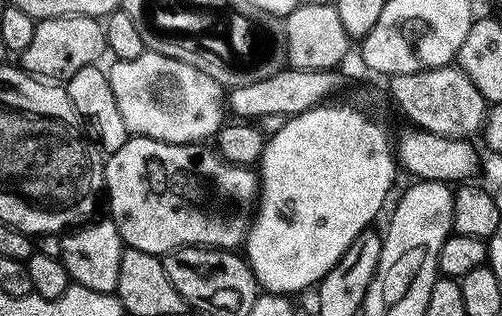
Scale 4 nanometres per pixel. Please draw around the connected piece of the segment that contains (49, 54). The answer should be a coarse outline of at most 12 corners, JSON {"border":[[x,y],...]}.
{"border":[[94,16],[41,20],[23,71],[67,82],[101,63],[104,24]]}

